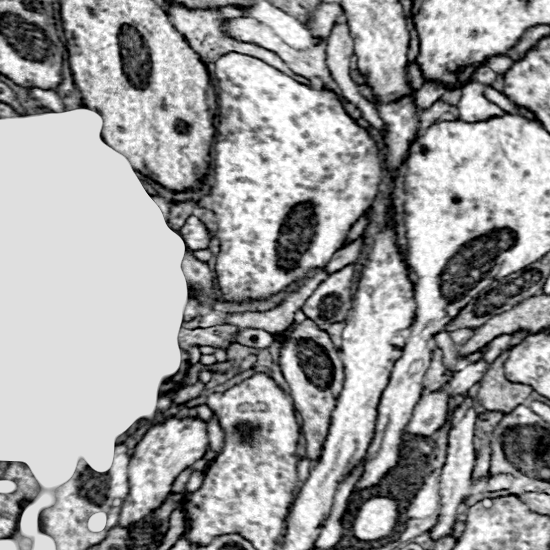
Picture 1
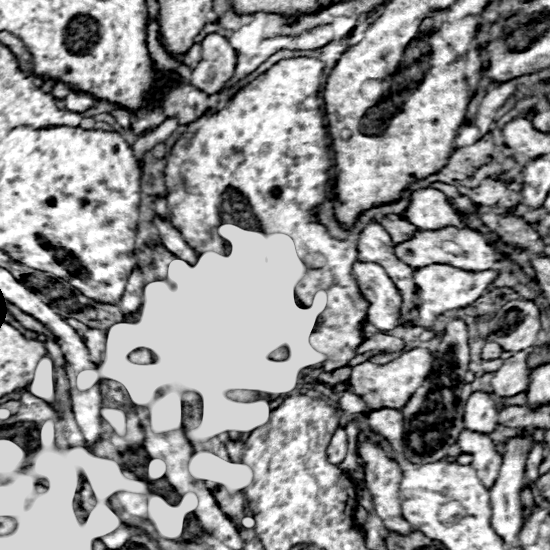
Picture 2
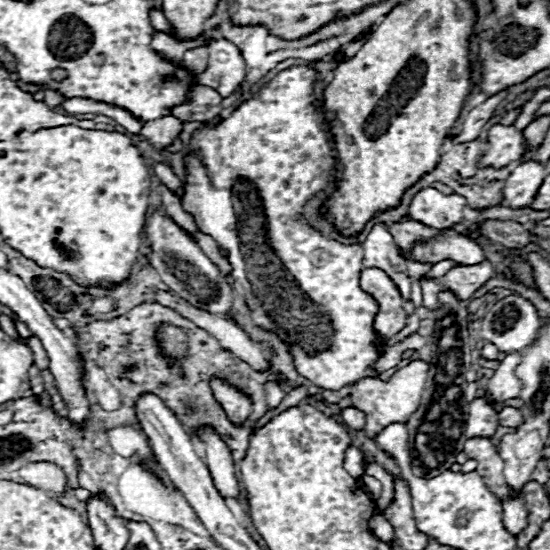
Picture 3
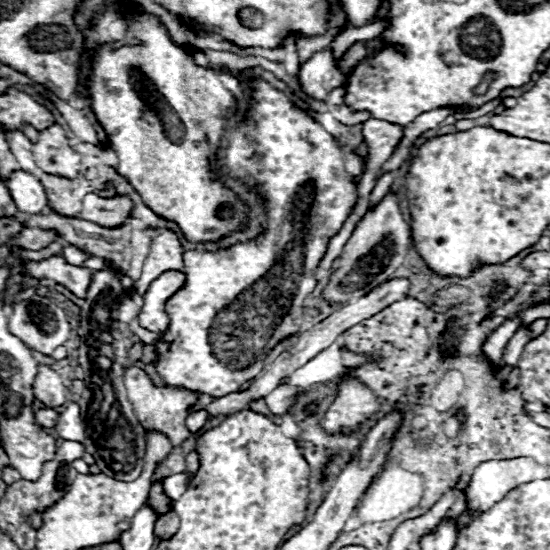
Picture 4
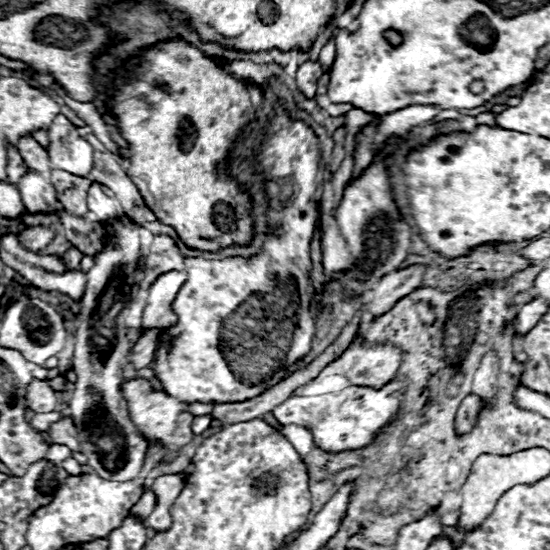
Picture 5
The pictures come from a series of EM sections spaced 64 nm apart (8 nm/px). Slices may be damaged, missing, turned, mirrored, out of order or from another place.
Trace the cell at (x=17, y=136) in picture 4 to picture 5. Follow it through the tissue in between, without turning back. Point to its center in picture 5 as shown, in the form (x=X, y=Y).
(x=38, y=159)

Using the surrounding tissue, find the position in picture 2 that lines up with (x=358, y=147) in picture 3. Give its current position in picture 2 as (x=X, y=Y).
(x=356, y=147)

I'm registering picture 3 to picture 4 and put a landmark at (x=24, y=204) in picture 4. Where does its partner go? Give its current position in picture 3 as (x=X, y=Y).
(x=525, y=204)

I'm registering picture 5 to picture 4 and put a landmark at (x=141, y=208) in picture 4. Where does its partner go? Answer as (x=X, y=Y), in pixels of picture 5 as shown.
(x=144, y=207)

